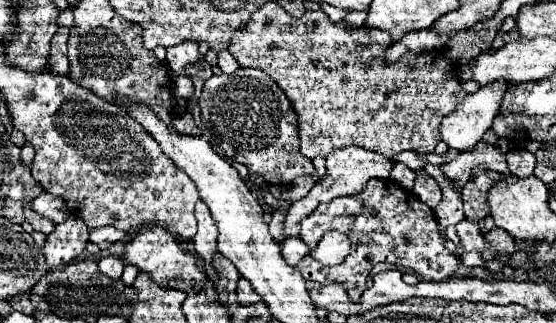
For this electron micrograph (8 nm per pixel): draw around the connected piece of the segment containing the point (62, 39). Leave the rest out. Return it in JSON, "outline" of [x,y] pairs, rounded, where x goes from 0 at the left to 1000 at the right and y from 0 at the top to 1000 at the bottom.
{"outline":[[[108,84],[90,133],[90,220],[104,232],[122,226],[122,176],[119,176],[119,127],[122,127],[122,84]]]}

